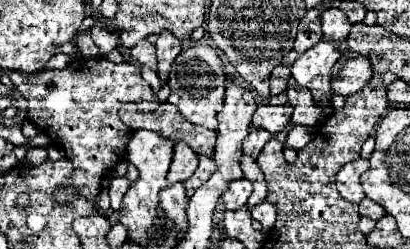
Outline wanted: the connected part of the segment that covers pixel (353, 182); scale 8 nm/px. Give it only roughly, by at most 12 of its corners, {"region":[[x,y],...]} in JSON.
{"region":[[358,158],[342,166],[336,186],[342,198],[358,204],[364,198],[360,176],[370,168]]}

